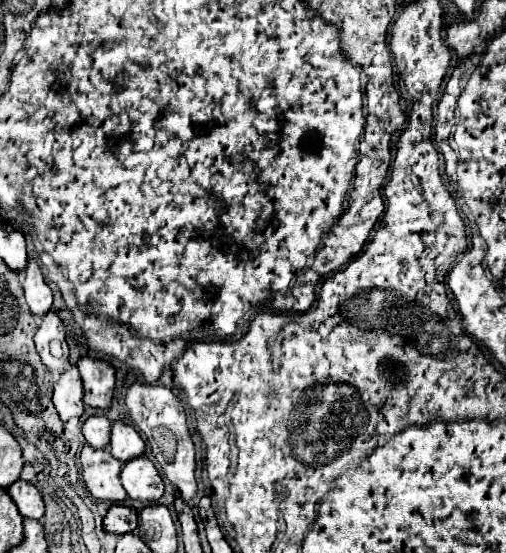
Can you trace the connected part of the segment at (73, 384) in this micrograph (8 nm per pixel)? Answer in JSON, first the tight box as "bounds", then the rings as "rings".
{"bounds":[52,367,84,423],"rings":[[[70,367],[66,373],[60,375],[60,379],[54,385],[52,403],[64,423],[70,417],[82,417],[82,413],[84,413],[82,379],[80,379],[76,367]]]}

